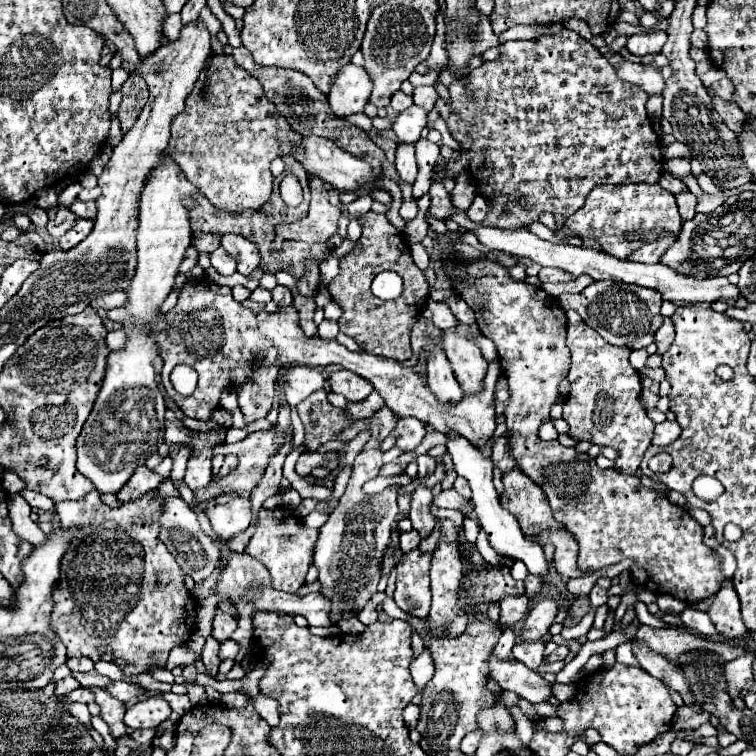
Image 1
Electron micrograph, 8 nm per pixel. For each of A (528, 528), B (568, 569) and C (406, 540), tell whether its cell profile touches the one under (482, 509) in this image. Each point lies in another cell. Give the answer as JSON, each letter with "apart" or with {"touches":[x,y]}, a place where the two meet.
{"A":{"touches":[514,517]},"B":{"touches":[536,541]},"C":"apart"}

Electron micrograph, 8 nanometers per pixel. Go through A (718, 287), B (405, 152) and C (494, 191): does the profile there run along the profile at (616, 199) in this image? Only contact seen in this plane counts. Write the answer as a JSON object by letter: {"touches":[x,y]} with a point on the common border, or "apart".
{"A":{"touches":[612,255]},"B":"apart","C":{"touches":[609,184]}}

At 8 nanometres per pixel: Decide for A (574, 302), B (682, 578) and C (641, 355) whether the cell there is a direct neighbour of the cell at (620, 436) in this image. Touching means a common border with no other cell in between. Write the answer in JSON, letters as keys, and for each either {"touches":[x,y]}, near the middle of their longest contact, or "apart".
{"A":{"touches":[604,338]},"B":{"touches":[568,349]},"C":{"touches":[630,362]}}

